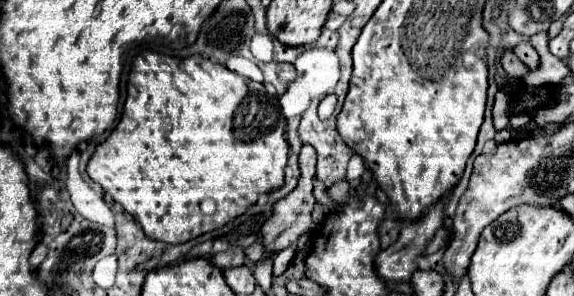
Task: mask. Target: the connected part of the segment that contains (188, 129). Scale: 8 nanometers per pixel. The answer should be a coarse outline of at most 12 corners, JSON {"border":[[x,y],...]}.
{"border":[[143,51],[87,175],[185,243],[281,187],[277,95]]}

